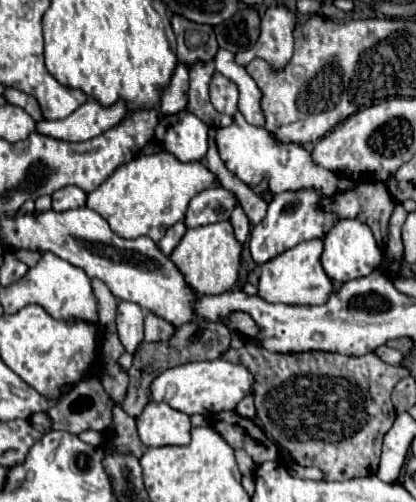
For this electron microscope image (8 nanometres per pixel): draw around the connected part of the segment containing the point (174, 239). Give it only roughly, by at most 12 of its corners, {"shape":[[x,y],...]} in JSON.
{"shape":[[184,222],[168,228],[158,242],[164,254],[178,246],[186,232]]}

